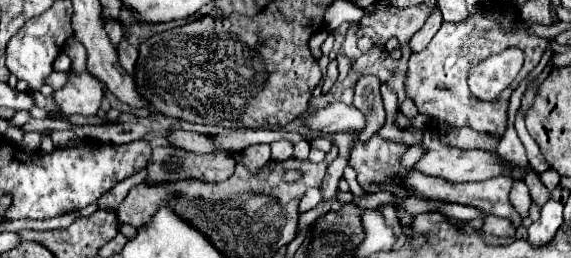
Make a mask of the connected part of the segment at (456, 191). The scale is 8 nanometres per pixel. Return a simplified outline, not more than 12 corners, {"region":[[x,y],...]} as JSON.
{"region":[[412,170],[406,190],[474,206],[490,216],[520,214],[508,202],[510,174],[484,182],[450,182]]}

